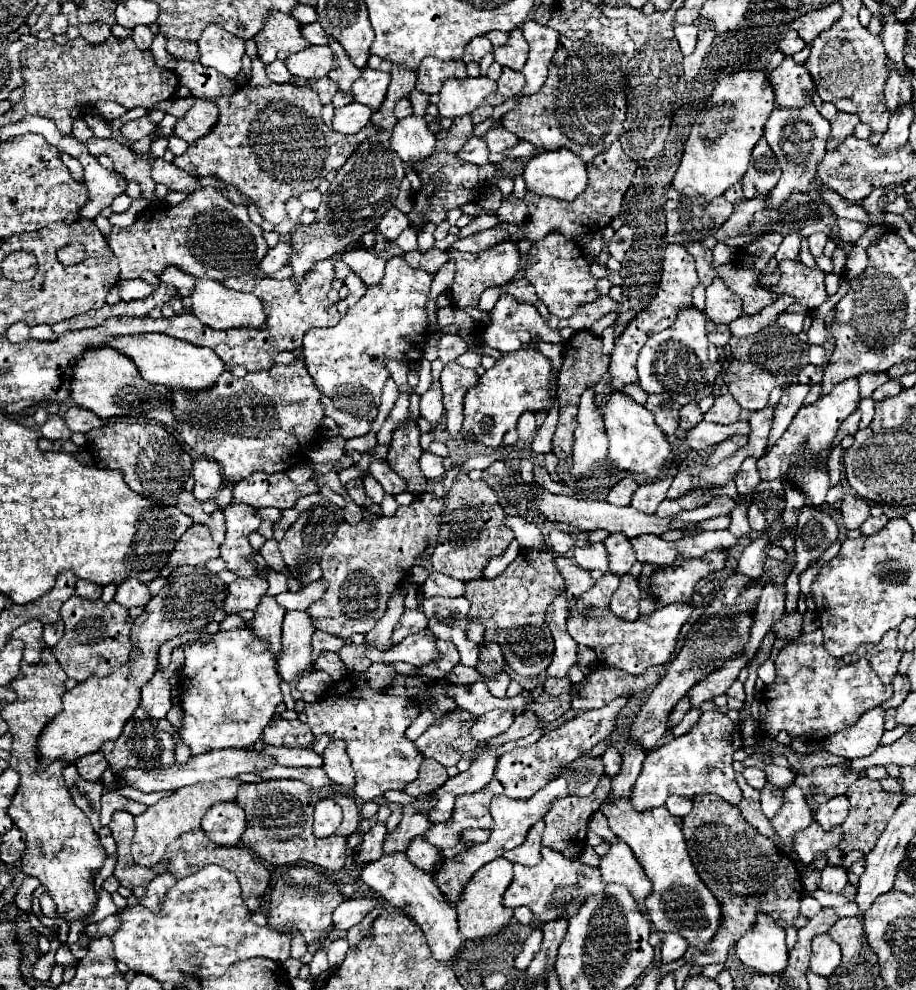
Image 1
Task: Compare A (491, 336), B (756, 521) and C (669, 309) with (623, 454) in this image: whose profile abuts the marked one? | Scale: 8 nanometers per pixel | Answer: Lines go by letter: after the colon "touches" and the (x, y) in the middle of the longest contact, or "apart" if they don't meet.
A: apart
B: apart
C: touches (614, 390)

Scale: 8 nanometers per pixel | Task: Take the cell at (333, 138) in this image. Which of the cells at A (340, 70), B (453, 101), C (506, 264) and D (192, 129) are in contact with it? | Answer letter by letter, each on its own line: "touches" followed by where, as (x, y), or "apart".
A: apart
B: apart
C: apart
D: touches (214, 122)

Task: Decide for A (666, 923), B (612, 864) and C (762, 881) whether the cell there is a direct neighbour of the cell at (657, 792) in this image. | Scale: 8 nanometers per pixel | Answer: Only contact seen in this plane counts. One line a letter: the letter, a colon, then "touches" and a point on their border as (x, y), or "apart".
A: touches (639, 811)
B: apart
C: touches (717, 795)

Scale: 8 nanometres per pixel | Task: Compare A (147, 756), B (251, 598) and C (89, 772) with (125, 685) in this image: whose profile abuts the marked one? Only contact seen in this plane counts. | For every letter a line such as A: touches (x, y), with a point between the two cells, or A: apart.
A: touches (120, 734)
B: touches (226, 596)
C: touches (86, 754)

